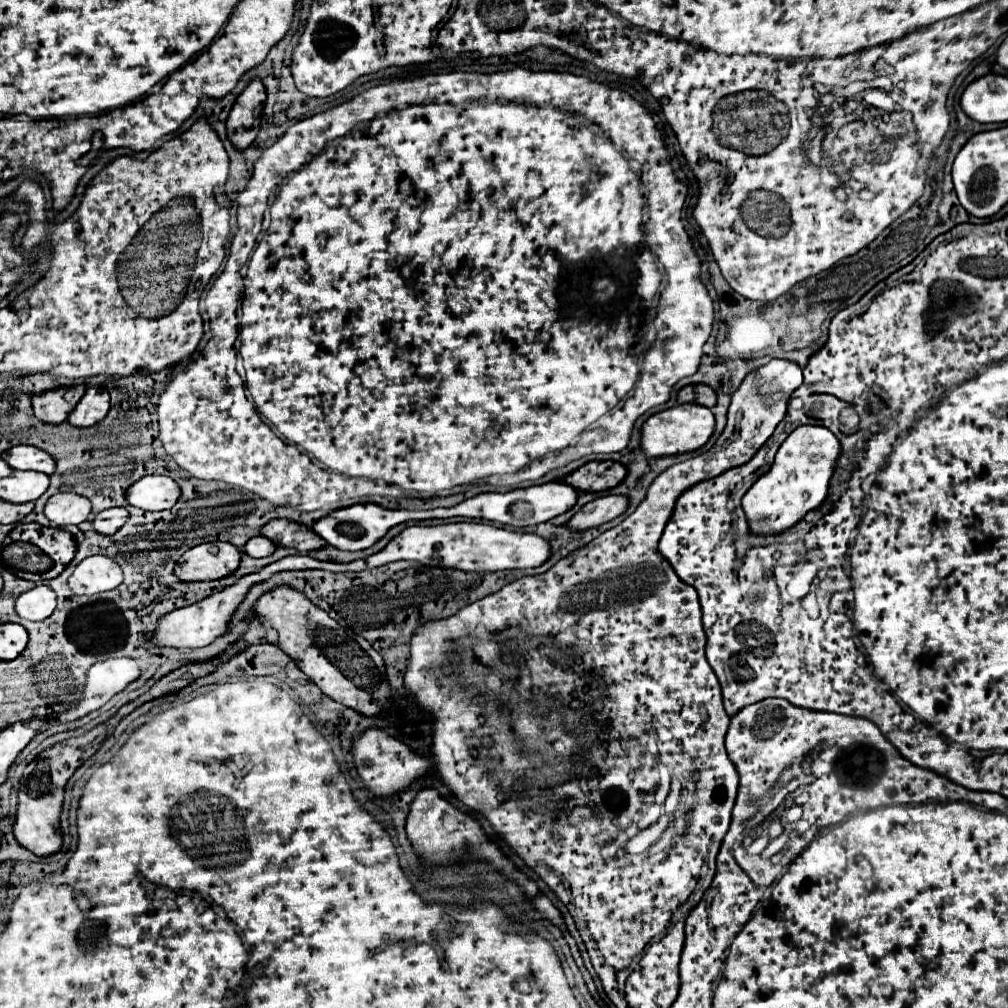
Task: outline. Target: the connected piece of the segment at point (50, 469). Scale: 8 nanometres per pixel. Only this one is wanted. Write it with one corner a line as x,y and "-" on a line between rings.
16,445
4,451
2,459
14,469
22,469
22,471
30,469
30,471
40,471
46,475
54,473
54,459
48,453
32,445

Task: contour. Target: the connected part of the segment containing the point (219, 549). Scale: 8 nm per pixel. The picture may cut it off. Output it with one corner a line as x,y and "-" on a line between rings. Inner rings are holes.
204,543
188,549
176,563
174,575
180,581
212,581
232,573
240,563
238,547
230,543

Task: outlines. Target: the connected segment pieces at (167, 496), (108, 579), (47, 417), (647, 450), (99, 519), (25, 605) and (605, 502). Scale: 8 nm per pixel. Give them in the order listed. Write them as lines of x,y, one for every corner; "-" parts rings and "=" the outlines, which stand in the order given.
162,475
142,477
126,491
128,505
144,511
172,509
178,497
180,497
178,485
170,477
162,477
=
90,555
82,559
68,579
68,587
74,595
96,595
110,591
122,583
122,571
118,563
104,555
=
78,385
78,387
58,387
52,391
34,395
32,397
34,415
44,423
60,425
68,419
72,407
80,401
84,391
86,391
86,387
=
696,403
676,405
670,409
664,409
660,413
654,413
652,417
648,417
644,421
642,431
640,431
640,449
646,457
688,453
688,451
700,449
710,439
712,431
714,431
714,415
710,409
696,405
=
114,507
114,509
100,511
94,517
92,527
102,535
114,535
126,521
128,521
128,511
124,507
=
36,585
34,589
22,593
14,605
18,615
28,621
42,621
50,617
54,607
56,607
56,595
46,585
=
608,495
608,497
598,497
590,503
586,503
570,521
568,521
568,529
570,531
586,531
592,527
600,527
606,521
616,519
618,515
624,513
628,505
626,497
616,497
616,495

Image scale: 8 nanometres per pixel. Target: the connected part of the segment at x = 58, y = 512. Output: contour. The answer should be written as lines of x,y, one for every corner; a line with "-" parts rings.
58,493
50,497
44,507
44,515
54,527
78,525
88,519
88,513
90,501
76,493

